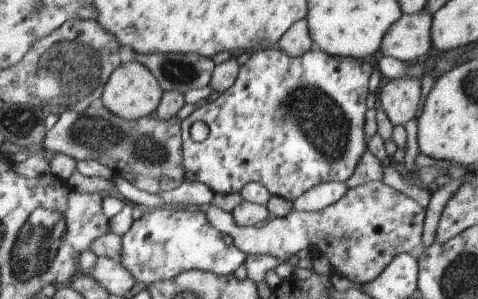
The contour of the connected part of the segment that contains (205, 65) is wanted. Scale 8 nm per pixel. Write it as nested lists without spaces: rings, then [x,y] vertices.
[[[135,53],[135,60],[150,69],[161,82],[163,91],[179,91],[181,94],[210,85],[216,66],[211,58],[199,57],[197,53]]]

